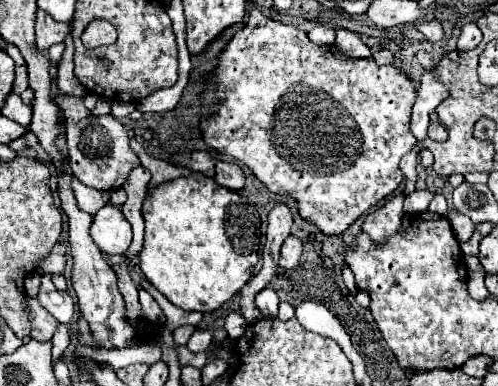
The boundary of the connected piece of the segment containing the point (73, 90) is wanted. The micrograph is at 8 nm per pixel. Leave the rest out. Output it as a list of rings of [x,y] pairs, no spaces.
[[[70,20],[70,32],[64,38],[64,44],[66,44],[66,50],[62,54],[62,60],[58,62],[58,92],[66,92],[66,94],[74,94],[74,96],[84,98],[86,96],[86,88],[74,76],[74,62],[72,62],[72,54],[74,54],[72,20]]]

